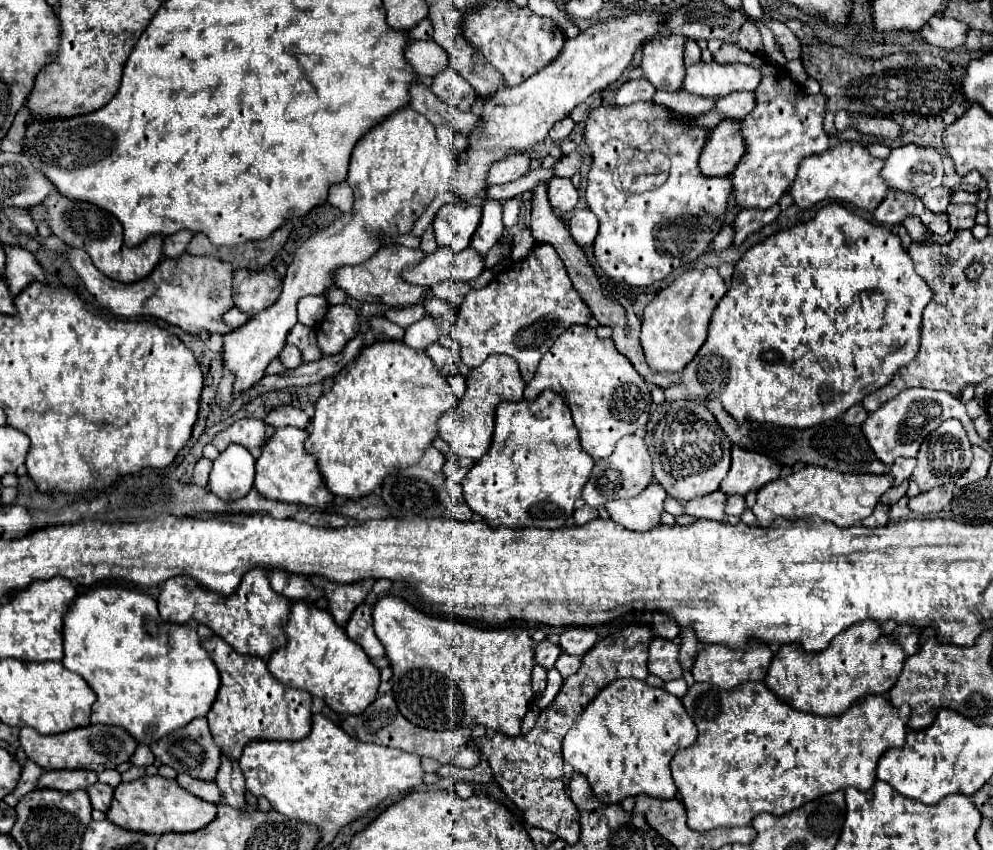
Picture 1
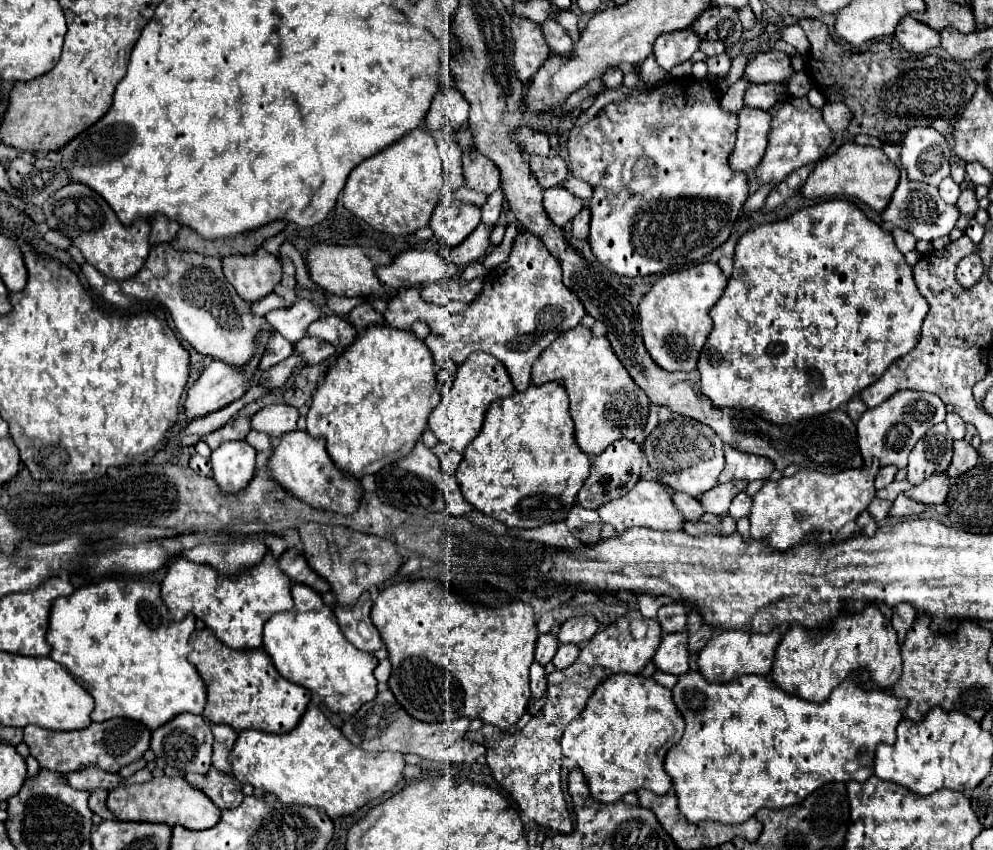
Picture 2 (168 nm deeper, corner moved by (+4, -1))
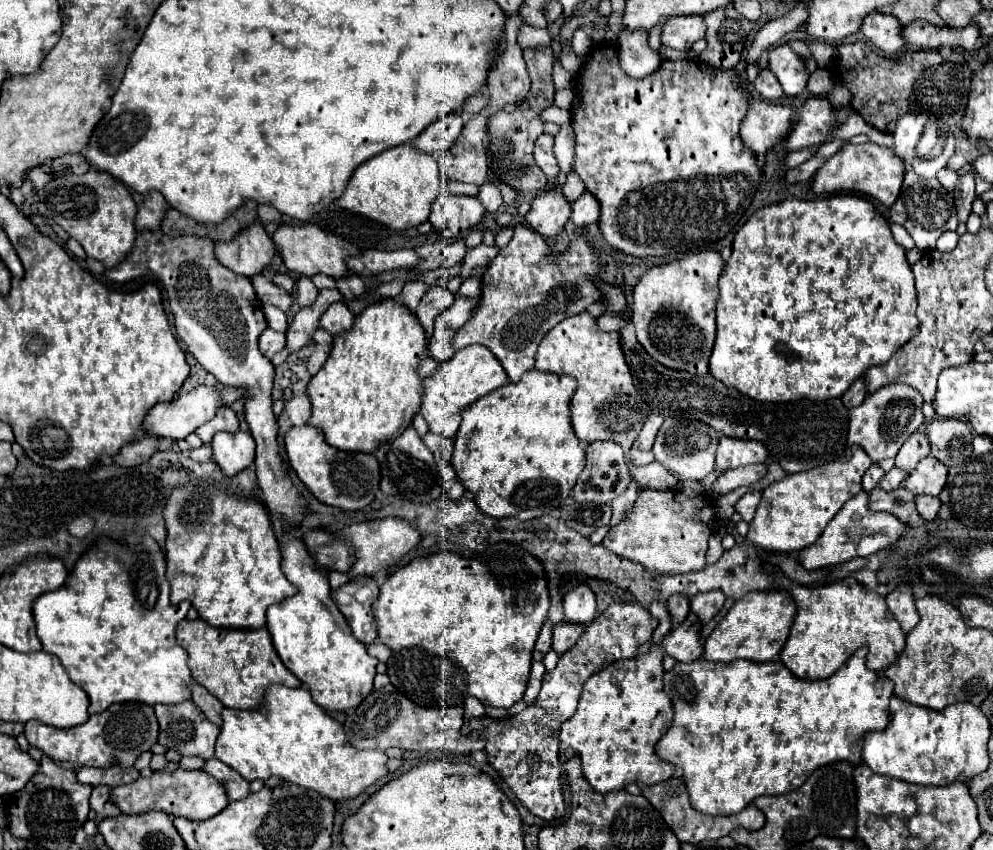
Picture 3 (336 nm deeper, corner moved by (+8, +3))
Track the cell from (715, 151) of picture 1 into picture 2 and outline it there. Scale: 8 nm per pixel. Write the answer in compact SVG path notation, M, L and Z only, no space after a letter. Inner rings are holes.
M741 108L737 120L737 140L729 154L729 166L735 172L753 172L757 160L765 154L771 120L767 112L755 108Z

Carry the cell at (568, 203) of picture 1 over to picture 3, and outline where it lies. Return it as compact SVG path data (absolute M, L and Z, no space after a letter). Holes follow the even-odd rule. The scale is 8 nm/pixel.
M547 190L533 198L527 222L541 236L555 236L565 228L569 214L571 204L561 196L561 190Z

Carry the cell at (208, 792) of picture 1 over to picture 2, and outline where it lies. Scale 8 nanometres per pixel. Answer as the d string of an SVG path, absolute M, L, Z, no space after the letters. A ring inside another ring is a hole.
M211 766L207 776L203 774L185 774L183 776L191 786L209 796L219 808L235 808L243 800L242 784L233 776L227 776Z

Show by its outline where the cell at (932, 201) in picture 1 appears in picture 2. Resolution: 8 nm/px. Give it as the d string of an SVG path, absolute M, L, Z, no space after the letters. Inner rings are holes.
M947 176L947 178L939 184L939 196L941 196L947 204L955 204L957 198L959 198L959 194L961 194L961 188L959 188L959 184L953 182L951 176Z

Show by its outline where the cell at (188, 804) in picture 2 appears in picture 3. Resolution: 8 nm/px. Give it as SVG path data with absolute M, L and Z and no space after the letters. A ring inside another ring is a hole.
M177 768L175 772L153 772L149 778L139 778L131 784L111 788L113 804L123 814L143 814L149 810L165 810L171 816L183 816L189 820L205 820L219 814L227 808L229 798L225 788L207 772L203 770L183 770Z

